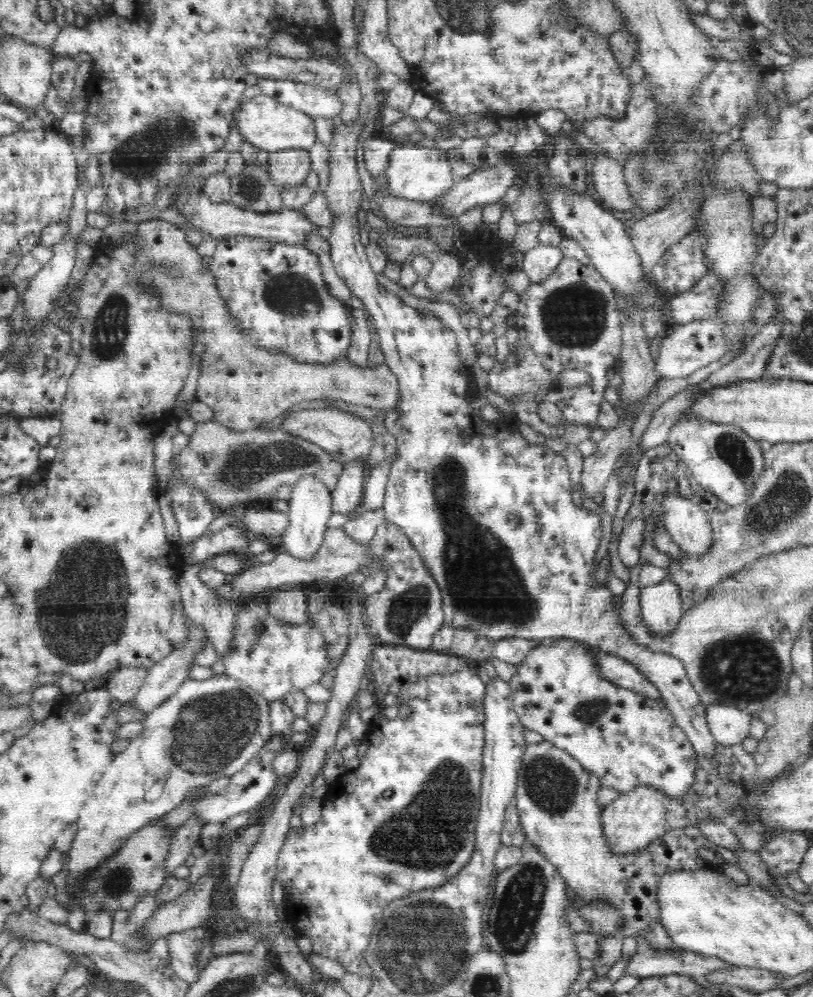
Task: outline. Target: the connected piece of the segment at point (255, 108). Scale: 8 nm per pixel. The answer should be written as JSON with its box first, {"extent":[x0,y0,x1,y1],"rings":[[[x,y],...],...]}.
{"extent":[234,92,317,152],"rings":[[[262,92],[241,102],[235,114],[234,124],[242,133],[243,139],[268,152],[286,150],[286,148],[300,148],[309,151],[317,140],[313,117],[301,110],[282,104],[274,97]]]}

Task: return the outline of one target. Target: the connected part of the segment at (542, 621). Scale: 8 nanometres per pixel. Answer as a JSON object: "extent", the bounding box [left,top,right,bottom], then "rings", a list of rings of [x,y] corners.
{"extent":[324,119,715,759],"rings":[[[359,119],[351,125],[344,125],[341,123],[333,133],[333,139],[330,151],[330,182],[328,188],[324,190],[324,195],[329,203],[329,208],[334,213],[334,222],[330,226],[331,233],[327,238],[330,245],[331,261],[336,269],[339,277],[349,286],[354,296],[362,300],[365,310],[374,320],[374,326],[378,332],[378,342],[385,354],[385,363],[390,367],[390,370],[396,375],[398,379],[397,386],[400,386],[400,400],[399,403],[393,408],[397,413],[399,419],[397,420],[394,429],[390,433],[396,438],[398,458],[392,462],[390,466],[390,474],[388,474],[388,481],[386,483],[386,490],[384,495],[383,511],[385,512],[386,521],[391,522],[396,527],[404,531],[404,535],[411,541],[411,546],[420,553],[420,558],[423,563],[427,565],[428,572],[431,573],[432,578],[439,586],[441,595],[443,596],[443,613],[445,624],[448,624],[455,629],[472,629],[478,631],[480,636],[485,636],[489,639],[500,640],[507,639],[508,637],[520,637],[521,639],[530,639],[532,641],[544,641],[545,639],[574,639],[580,641],[589,647],[595,649],[602,649],[602,651],[610,653],[610,655],[619,656],[624,660],[632,663],[641,674],[646,676],[648,681],[652,682],[661,694],[661,702],[668,707],[672,713],[676,724],[685,732],[685,735],[690,739],[697,756],[708,757],[708,759],[715,755],[715,744],[713,734],[709,729],[706,720],[706,707],[702,704],[699,694],[696,689],[692,687],[692,683],[688,679],[688,674],[684,663],[675,656],[664,654],[662,652],[654,652],[641,644],[638,644],[623,628],[623,624],[619,622],[619,616],[614,608],[614,594],[608,589],[607,585],[599,584],[595,580],[595,570],[597,569],[598,562],[595,562],[595,552],[599,548],[600,540],[602,538],[603,530],[600,524],[600,517],[598,514],[588,510],[588,508],[574,505],[572,499],[572,485],[570,481],[570,470],[564,456],[559,456],[552,449],[540,444],[530,444],[522,438],[521,433],[513,428],[512,425],[515,419],[502,419],[498,423],[489,423],[481,417],[479,410],[474,410],[470,406],[468,400],[472,399],[474,394],[475,378],[462,356],[458,351],[458,344],[456,343],[456,335],[439,317],[433,314],[424,315],[418,309],[412,306],[405,305],[404,302],[386,290],[386,288],[378,281],[377,274],[371,267],[370,259],[368,258],[365,247],[360,241],[360,229],[358,217],[356,213],[358,209],[362,209],[362,183],[358,176],[358,169],[356,168],[356,144],[362,130],[363,122]]]}

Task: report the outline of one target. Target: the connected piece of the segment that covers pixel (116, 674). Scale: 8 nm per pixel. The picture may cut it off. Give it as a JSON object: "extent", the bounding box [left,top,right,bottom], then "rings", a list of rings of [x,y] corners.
{"extent":[99,666,148,703],"rings":[[[122,666],[122,668],[118,668],[118,670],[110,673],[109,678],[99,685],[105,687],[115,700],[121,703],[130,702],[136,696],[139,688],[142,687],[142,684],[144,684],[147,672],[148,670],[141,666]]]}

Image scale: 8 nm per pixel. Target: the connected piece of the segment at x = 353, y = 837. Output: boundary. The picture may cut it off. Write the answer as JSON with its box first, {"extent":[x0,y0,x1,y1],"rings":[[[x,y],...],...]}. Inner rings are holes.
{"extent":[276,667,486,980],"rings":[[[467,667],[454,674],[446,676],[436,674],[402,687],[398,693],[398,704],[405,702],[409,707],[409,713],[406,715],[399,714],[392,719],[383,718],[383,715],[379,715],[378,720],[374,721],[367,730],[365,738],[368,739],[369,745],[365,756],[361,758],[359,766],[339,776],[320,792],[321,803],[323,804],[320,822],[308,827],[291,828],[287,832],[286,840],[279,852],[276,875],[282,888],[290,889],[290,894],[283,897],[289,904],[285,910],[285,925],[292,931],[296,931],[298,936],[308,937],[315,955],[339,962],[344,966],[347,973],[357,974],[372,980],[372,967],[364,959],[364,952],[367,951],[370,945],[374,927],[377,925],[378,919],[383,915],[384,910],[394,900],[403,898],[409,895],[410,892],[434,890],[439,886],[443,886],[466,867],[474,854],[476,846],[475,830],[481,805],[483,750],[485,749],[485,728],[483,725],[485,720],[485,708],[483,705],[484,692],[486,692],[485,686],[476,670]],[[386,790],[392,792],[388,798],[384,796]]]}

